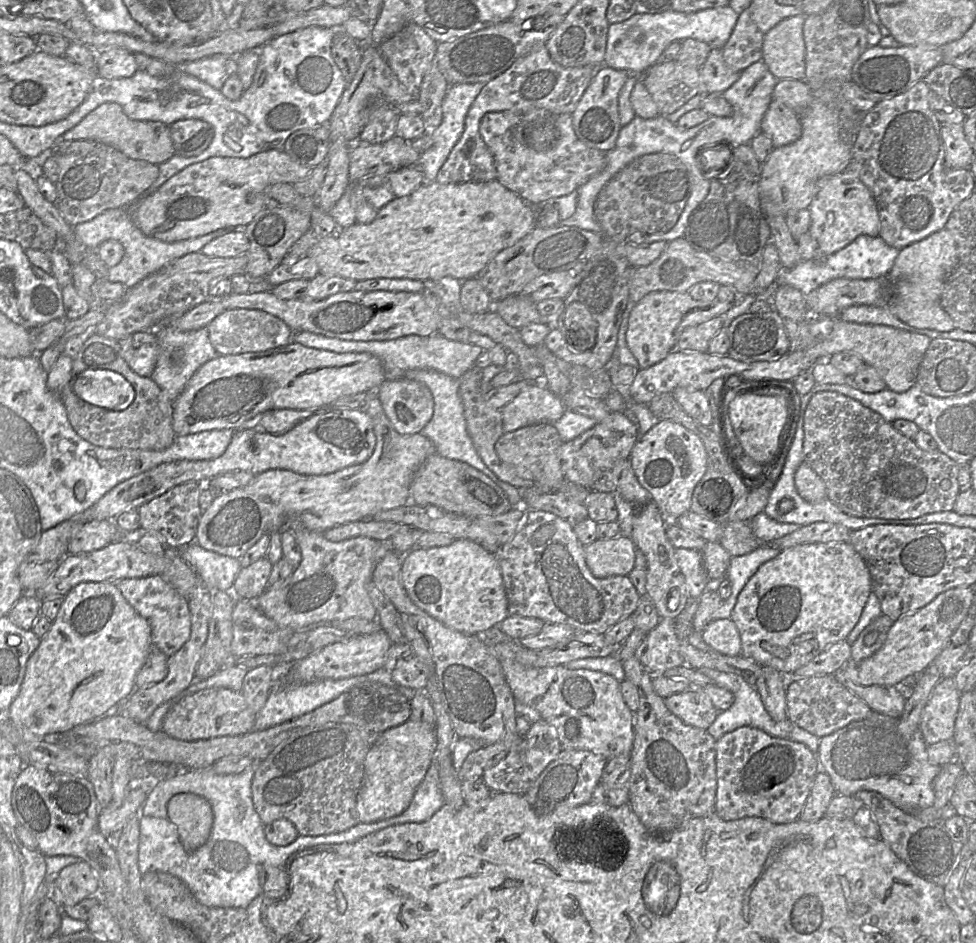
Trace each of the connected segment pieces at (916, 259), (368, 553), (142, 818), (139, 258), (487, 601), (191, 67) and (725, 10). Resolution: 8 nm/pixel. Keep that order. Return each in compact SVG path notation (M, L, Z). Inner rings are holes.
M943 228L926 238L902 248L890 271L876 279L837 278L805 296L811 315L839 315L853 305L884 306L904 323L940 332L955 329L951 317L940 304L947 277L958 264L956 243L951 233Z
M290 517L286 527L293 531L301 550L301 562L294 572L285 580L268 586L266 590L254 601L255 605L268 618L279 627L300 631L311 626L329 625L333 621L342 621L350 618L361 618L368 621L377 619L377 610L368 594L368 585L376 564L393 550L390 541L379 541L367 537L354 537L339 542L328 540L323 532L307 529L301 522Z
M434 761L419 784L408 808L398 816L357 825L337 833L303 836L286 846L270 844L264 834L264 824L260 820L252 800L252 779L255 764L241 773L219 775L212 767L203 769L183 769L170 777L160 778L147 793L147 798L139 811L138 868L141 874L151 871L169 873L179 878L188 887L199 903L208 907L246 908L261 894L258 867L262 864L282 867L288 858L302 849L324 845L352 843L386 827L421 823L430 819L443 805L439 772ZM179 793L193 793L206 799L213 810L214 823L207 842L193 852L187 852L179 839L177 827L167 818L167 804L172 796Z
M128 207L106 210L92 220L74 226L75 237L85 248L97 249L102 242L110 239L117 240L123 245L123 258L116 266L108 268L106 280L122 283L126 289L136 285L172 261L189 253L200 252L202 248L215 237L239 230L244 231L244 226L222 228L191 239L164 242L145 235L133 222Z
M455 539L450 545L440 547L414 547L402 558L401 580L414 604L444 625L465 634L483 635L509 615L506 590L496 553L490 553L470 539Z
M216 54L192 62L184 62L176 65L176 71L192 75L220 90L228 76L225 69L226 58L222 54Z
M731 7L708 8L692 13L668 9L661 13L635 13L629 19L610 24L604 65L629 74L642 75L649 67L662 59L664 49L675 41L692 38L707 43L711 48L723 48L728 41L739 14Z

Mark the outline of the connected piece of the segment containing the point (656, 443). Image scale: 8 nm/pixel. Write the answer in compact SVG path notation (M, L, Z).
M660 420L637 440L630 463L639 483L650 493L662 514L676 520L690 511L694 489L707 469L707 452L693 432L676 422Z

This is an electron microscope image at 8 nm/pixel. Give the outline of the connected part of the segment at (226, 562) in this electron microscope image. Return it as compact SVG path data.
M196 542L181 548L180 555L212 591L232 592L235 578L241 569L239 559L207 550Z

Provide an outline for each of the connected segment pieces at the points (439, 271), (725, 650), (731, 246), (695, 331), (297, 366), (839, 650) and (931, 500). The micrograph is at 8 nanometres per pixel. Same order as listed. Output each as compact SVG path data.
M491 180L491 181L483 181L483 182L460 182L460 183L438 183L437 181L432 182L424 182L419 188L417 188L414 192L411 194L404 196L404 197L396 197L389 201L387 204L385 204L381 209L378 210L376 218L371 222L367 224L361 224L361 223L354 223L351 226L348 226L344 228L340 234L337 236L327 236L324 238L321 238L307 253L307 255L311 256L317 263L319 268L319 273L327 276L341 276L344 278L353 279L355 281L359 280L367 280L367 279L373 279L373 278L394 278L394 279L400 279L400 278L408 278L408 279L414 279L414 280L421 280L424 281L426 279L439 279L444 276L451 276L459 281L464 281L469 278L476 277L478 273L481 271L481 269L501 250L504 248L512 246L514 243L516 243L518 240L526 236L528 233L530 233L535 227L536 227L536 213L537 213L537 207L541 205L531 205L530 203L526 202L524 199L522 199L518 194L514 193L513 191L507 189L504 187L501 183L499 183L497 180Z
M730 618L712 620L702 631L702 639L722 655L739 656L742 653L739 631Z
M750 144L731 149L734 168L721 179L710 179L705 199L689 216L683 238L696 250L733 262L757 277L762 266L765 246L771 241L771 231L760 207L759 182L762 163Z
M725 314L686 328L679 336L675 350L705 353L710 340L726 325Z
M291 342L262 352L217 355L203 364L189 379L173 402L172 427L176 435L185 436L209 430L238 429L255 416L273 409L305 410L330 406L338 398L373 392L385 381L381 361L366 352L335 353Z
M847 639L830 645L809 663L797 669L792 678L834 674L851 661L851 646Z
M824 391L816 393L810 399L804 413L804 443L803 443L804 461L821 477L827 489L827 497L834 502L843 512L855 517L863 518L882 518L905 520L915 519L925 514L952 511L956 498L960 492L958 484L957 463L950 459L941 451L926 451L919 448L913 439L907 438L898 432L892 423L887 422L880 414L865 407L857 400L847 397L843 394Z

